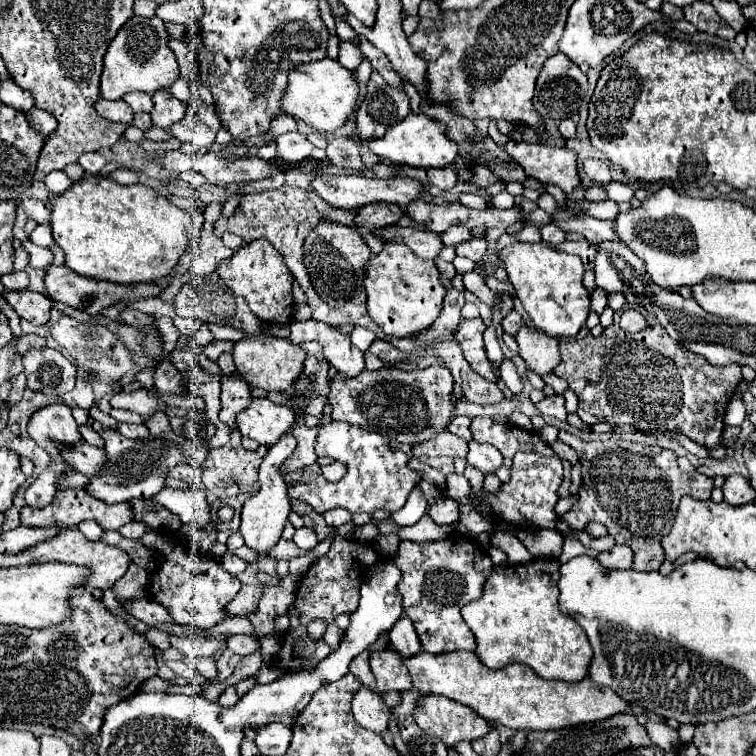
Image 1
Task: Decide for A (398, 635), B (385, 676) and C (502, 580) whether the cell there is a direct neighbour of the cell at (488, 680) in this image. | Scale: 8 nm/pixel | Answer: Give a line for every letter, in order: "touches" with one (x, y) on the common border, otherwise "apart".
A: touches (413, 655)
B: touches (408, 672)
C: touches (529, 666)

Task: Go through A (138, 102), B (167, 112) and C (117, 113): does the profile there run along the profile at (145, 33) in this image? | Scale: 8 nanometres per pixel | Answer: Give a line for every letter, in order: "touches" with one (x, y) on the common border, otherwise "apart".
A: touches (136, 91)
B: touches (161, 90)
C: touches (109, 99)

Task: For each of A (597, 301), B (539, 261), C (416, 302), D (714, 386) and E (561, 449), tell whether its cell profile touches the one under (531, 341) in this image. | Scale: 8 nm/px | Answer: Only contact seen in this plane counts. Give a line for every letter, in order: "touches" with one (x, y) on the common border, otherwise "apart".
A: apart
B: touches (544, 333)
C: apart
D: touches (560, 355)
E: apart

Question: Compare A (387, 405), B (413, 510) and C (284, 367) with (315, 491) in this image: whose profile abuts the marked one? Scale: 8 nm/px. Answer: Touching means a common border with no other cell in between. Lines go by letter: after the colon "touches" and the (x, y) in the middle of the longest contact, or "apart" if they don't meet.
A: touches (362, 428)
B: touches (404, 504)
C: apart

